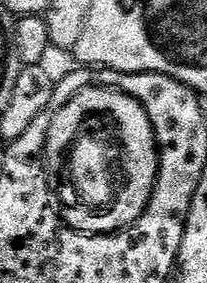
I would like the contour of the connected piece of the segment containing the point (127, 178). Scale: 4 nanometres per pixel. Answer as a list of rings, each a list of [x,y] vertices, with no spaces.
[[[90,86],[79,90],[77,96],[73,96],[69,104],[65,104],[65,108],[56,110],[53,124],[49,124],[45,165],[52,183],[59,182],[62,178],[67,182],[74,180],[73,171],[67,170],[63,174],[63,154],[79,154],[86,146],[91,146],[96,160],[99,161],[96,174],[103,176],[111,186],[109,194],[103,199],[90,198],[87,194],[71,194],[70,188],[63,186],[57,190],[58,197],[60,194],[64,204],[67,205],[65,208],[62,207],[61,217],[68,226],[81,231],[82,234],[114,234],[116,230],[123,230],[136,222],[145,212],[151,199],[151,191],[159,175],[159,149],[155,143],[153,124],[149,124],[149,116],[145,108],[133,96],[122,94],[120,90],[112,90],[110,86]]]

